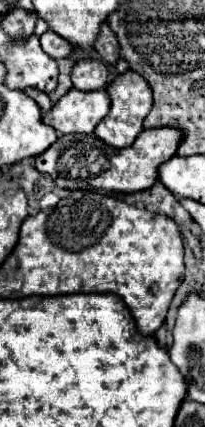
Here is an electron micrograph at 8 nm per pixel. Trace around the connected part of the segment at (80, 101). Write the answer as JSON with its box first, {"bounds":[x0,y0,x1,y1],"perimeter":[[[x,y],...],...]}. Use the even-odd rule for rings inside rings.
{"bounds":[43,91,109,133],"perimeter":[[[77,91],[63,95],[43,117],[57,133],[93,133],[95,125],[109,113],[107,91]]]}

